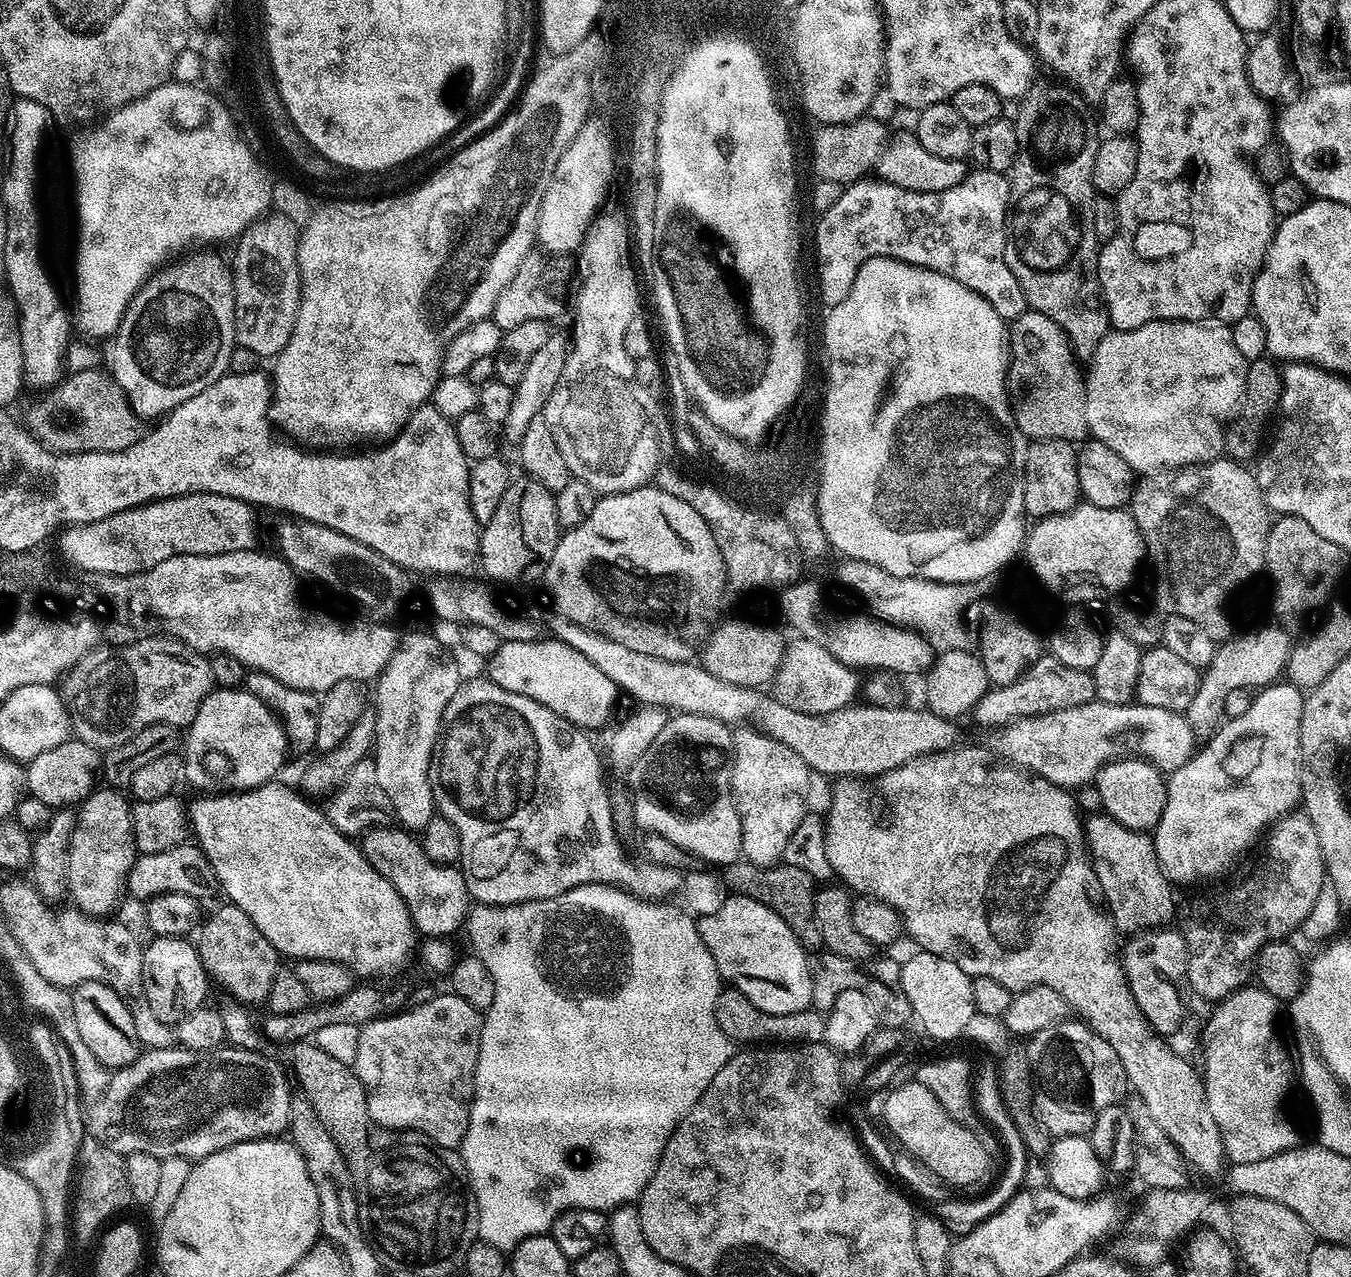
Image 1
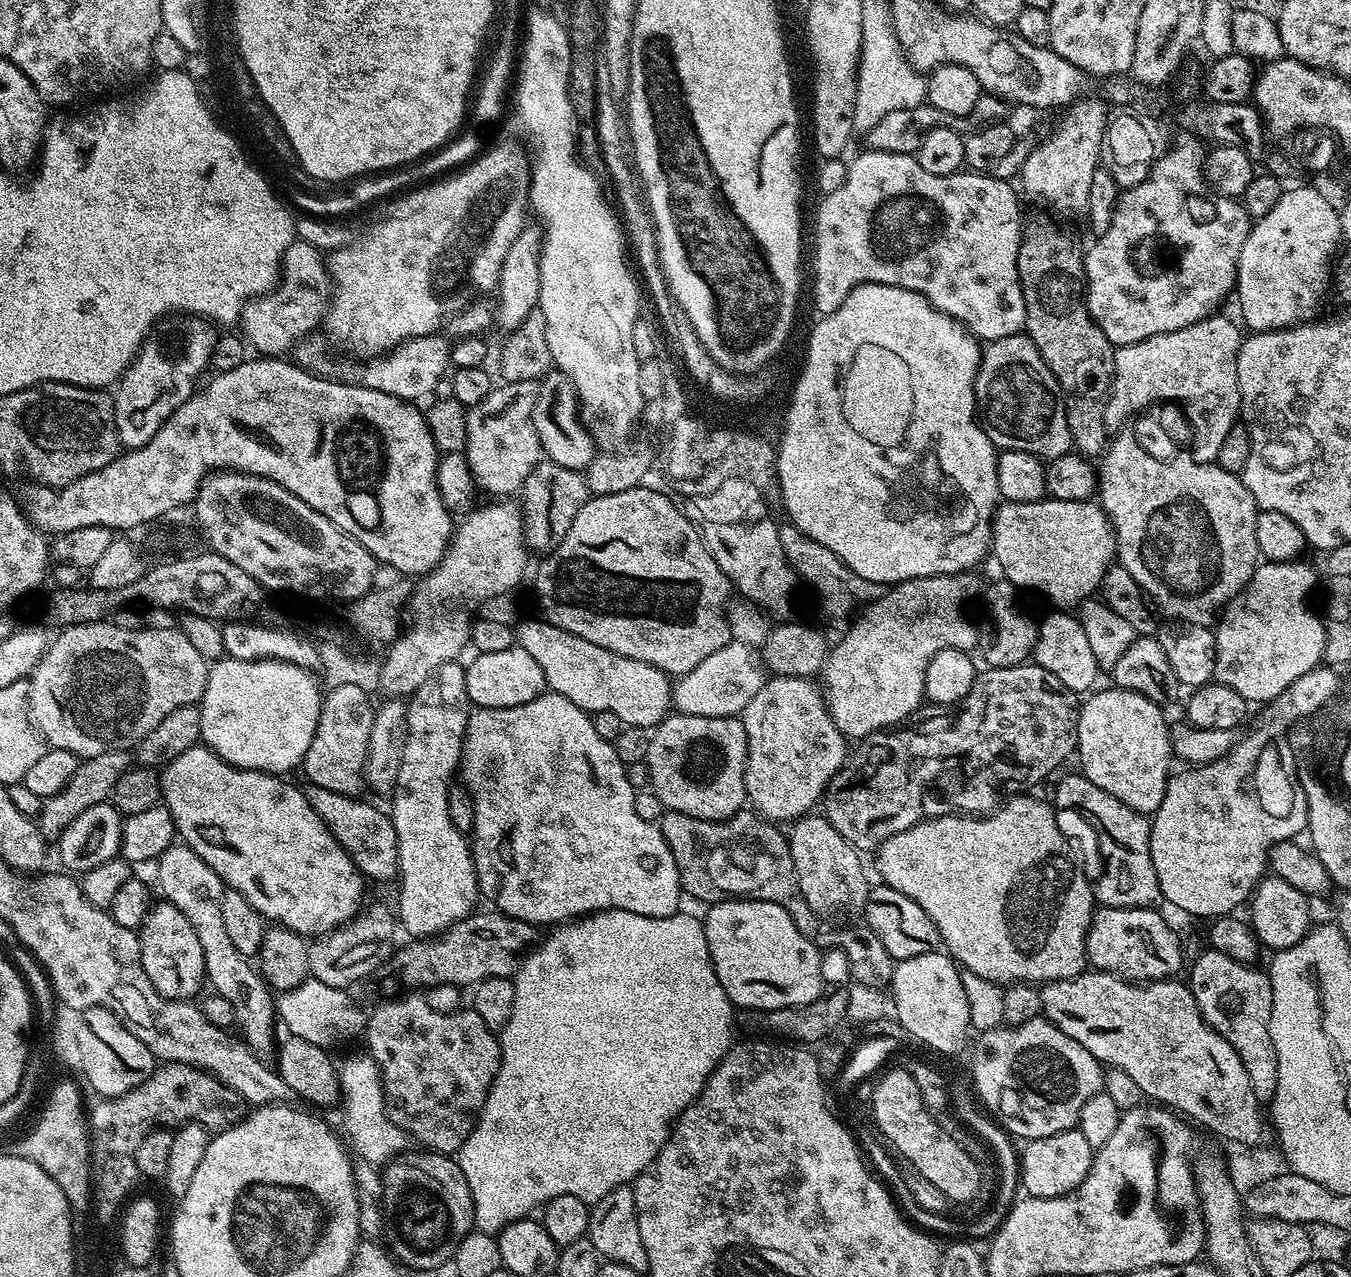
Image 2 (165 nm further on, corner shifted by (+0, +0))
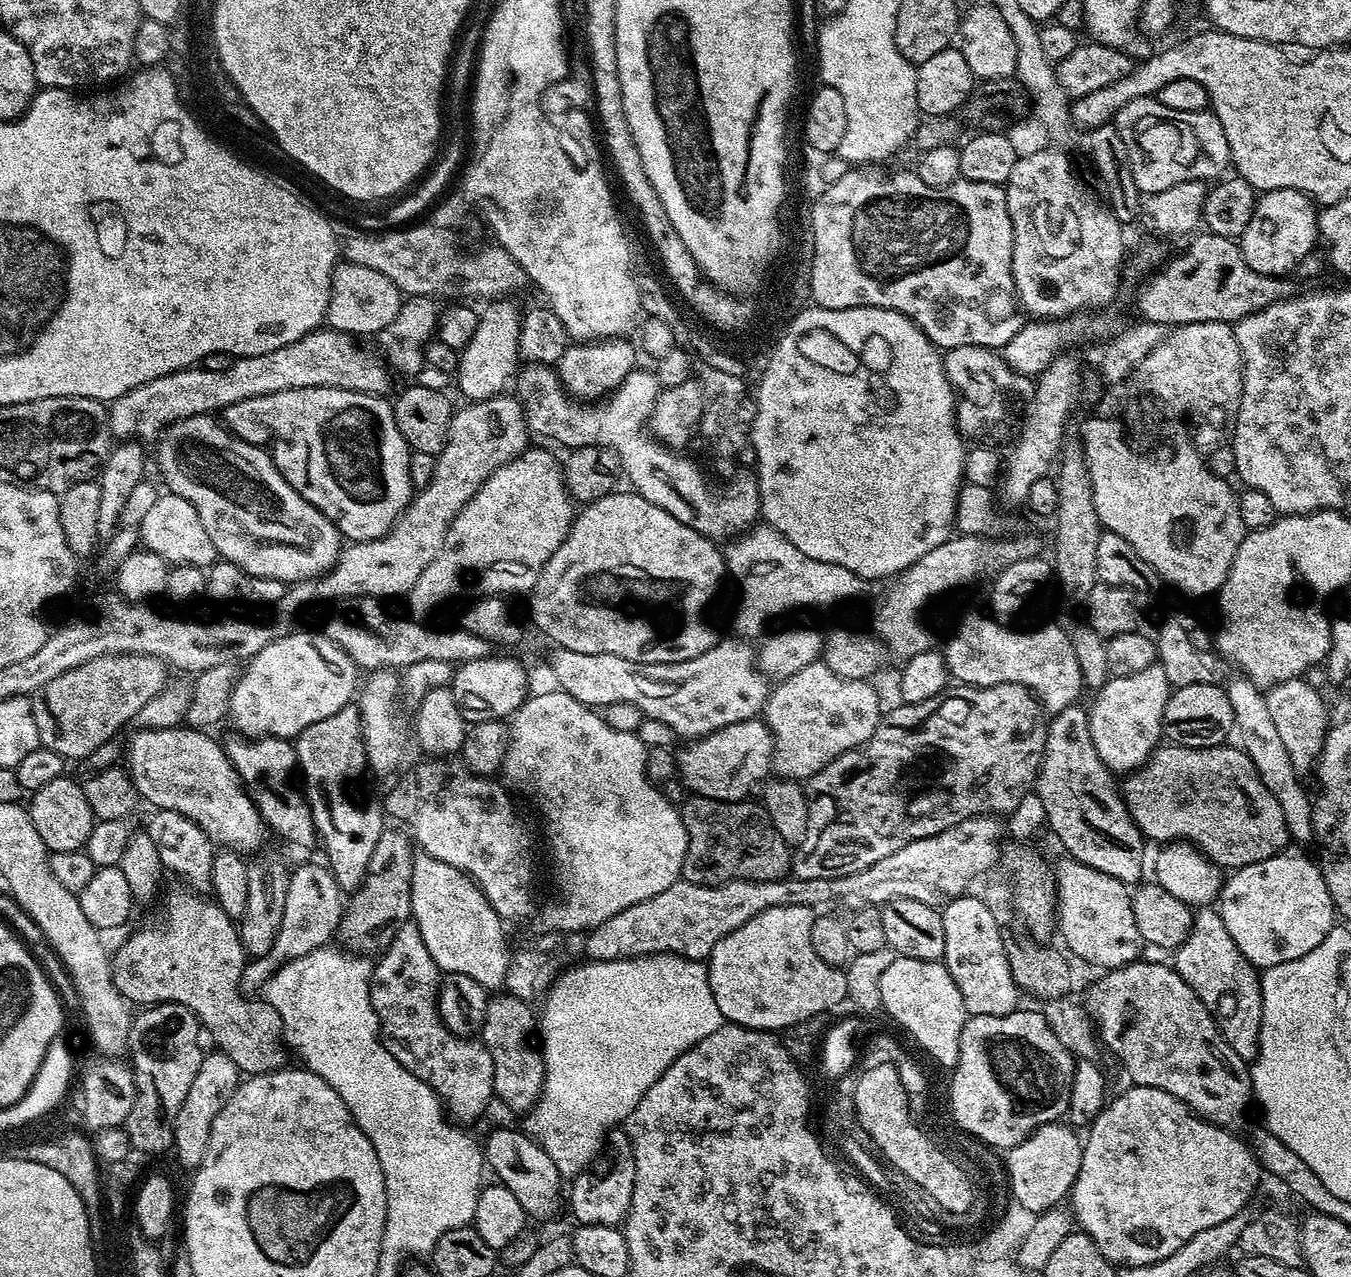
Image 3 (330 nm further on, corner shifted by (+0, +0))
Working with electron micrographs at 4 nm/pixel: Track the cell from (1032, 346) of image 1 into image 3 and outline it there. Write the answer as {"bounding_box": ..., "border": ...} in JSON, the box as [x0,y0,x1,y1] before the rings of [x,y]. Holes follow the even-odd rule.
{"bounding_box":[943,346,1033,446],"border":[[[982,346],[949,348],[943,358],[944,373],[955,392],[960,435],[980,446],[1007,445],[1017,435],[1032,403],[1033,377],[1018,374],[999,351]]]}

